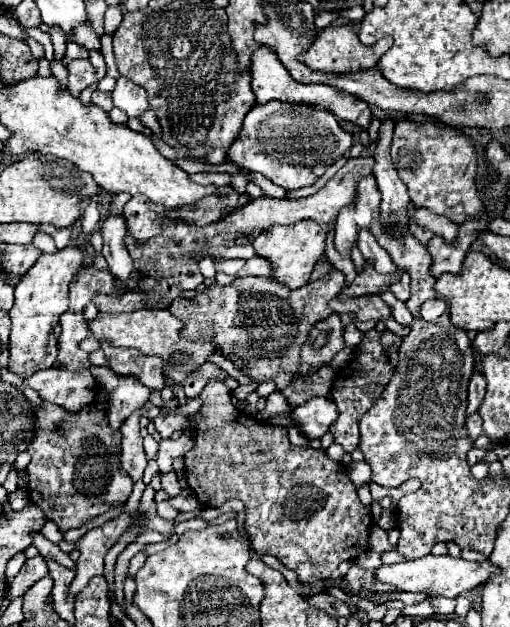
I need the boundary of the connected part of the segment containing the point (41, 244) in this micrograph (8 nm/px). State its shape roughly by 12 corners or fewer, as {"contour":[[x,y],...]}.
{"contour":[[38,232],[31,242],[42,252],[56,253],[53,238]]}

